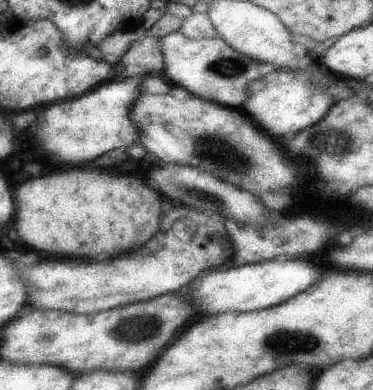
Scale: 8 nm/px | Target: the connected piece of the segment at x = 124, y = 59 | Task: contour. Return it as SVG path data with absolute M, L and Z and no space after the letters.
M148 35L140 37L121 55L120 62L124 67L128 65L142 67L141 76L160 73L164 69L164 60L160 53L159 38Z

